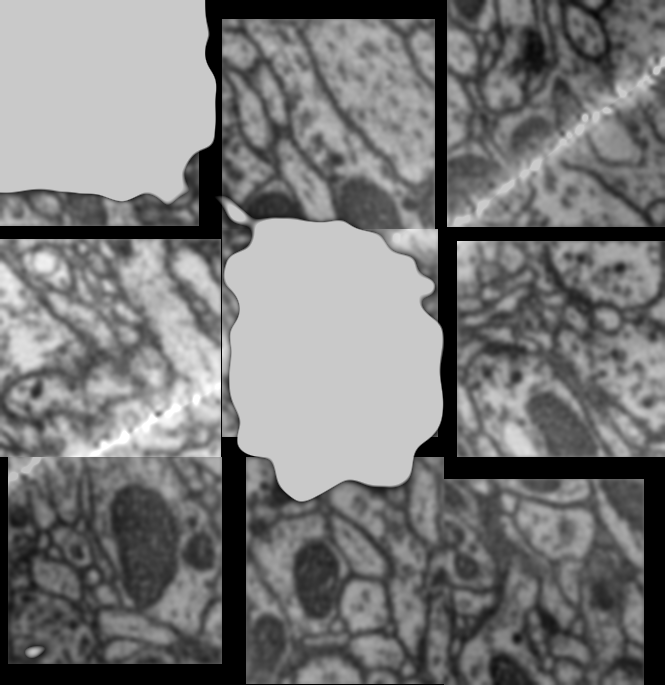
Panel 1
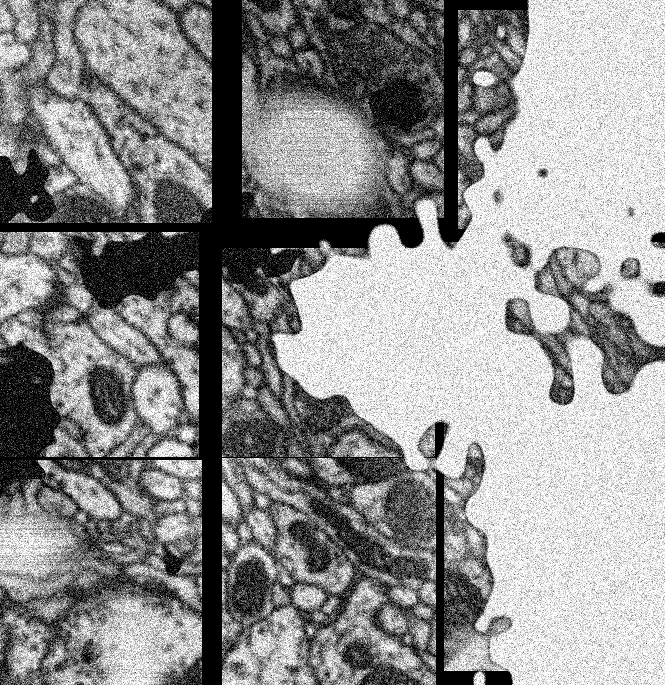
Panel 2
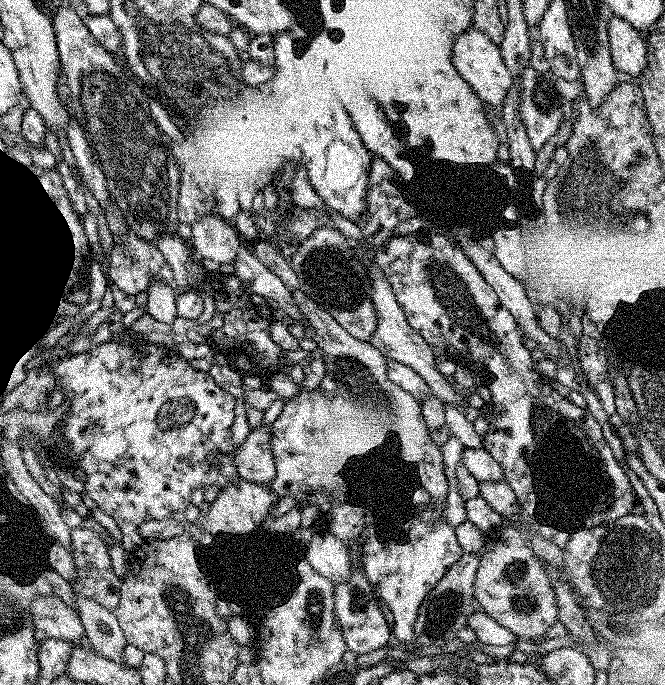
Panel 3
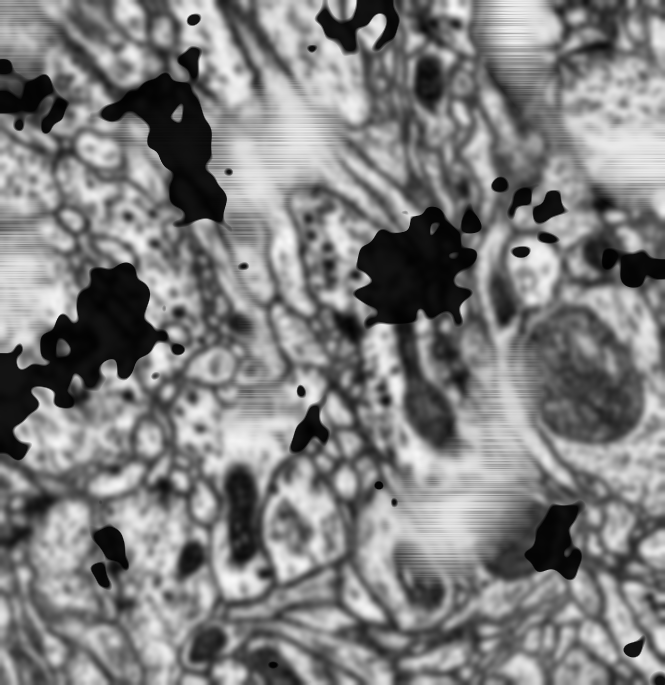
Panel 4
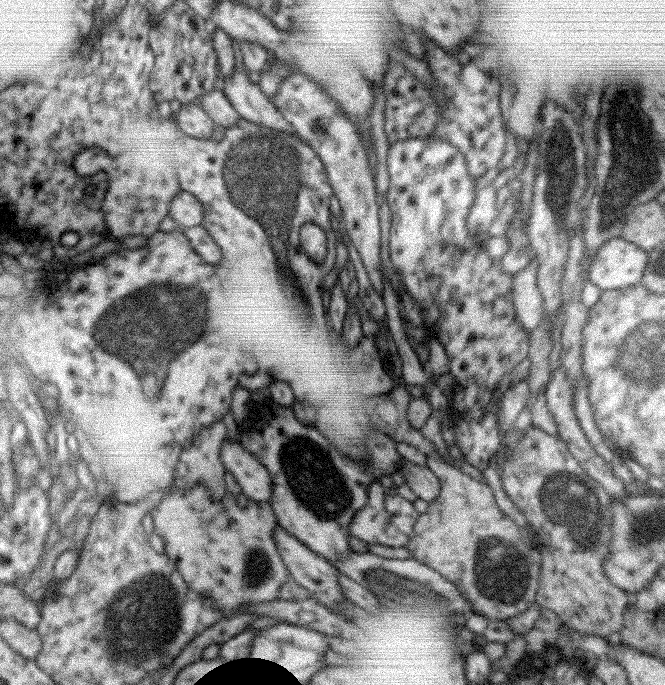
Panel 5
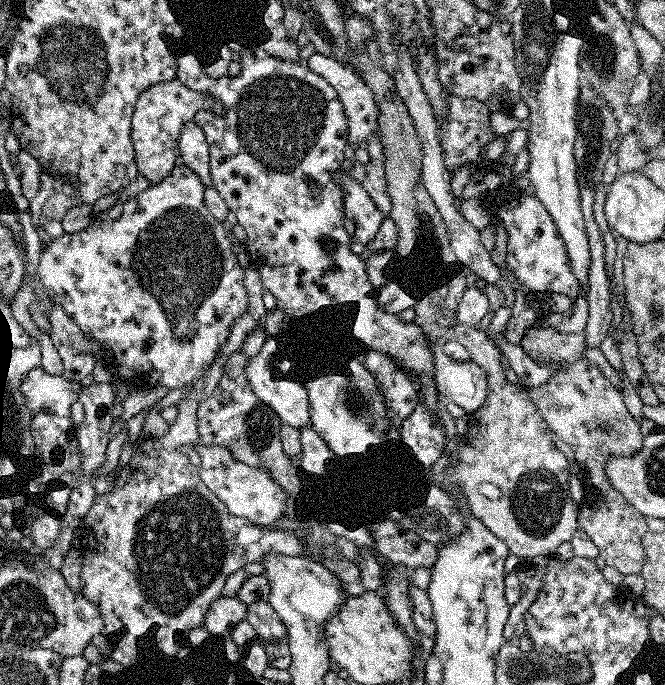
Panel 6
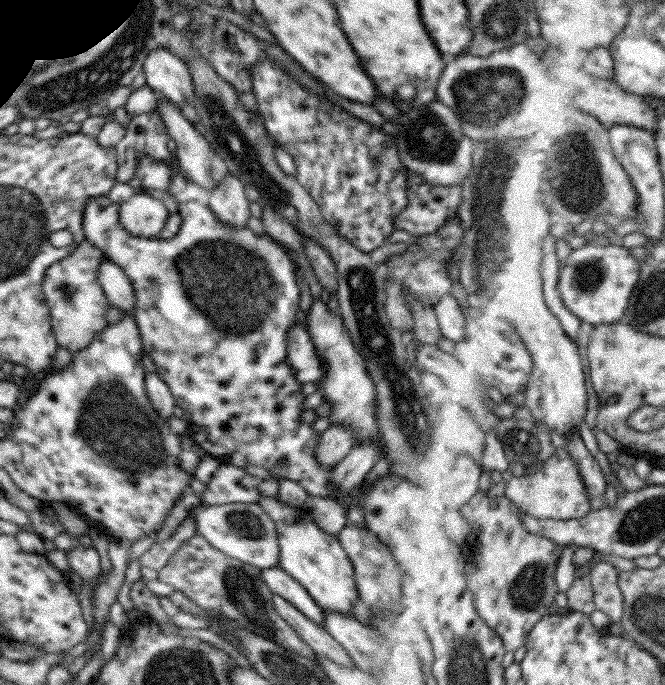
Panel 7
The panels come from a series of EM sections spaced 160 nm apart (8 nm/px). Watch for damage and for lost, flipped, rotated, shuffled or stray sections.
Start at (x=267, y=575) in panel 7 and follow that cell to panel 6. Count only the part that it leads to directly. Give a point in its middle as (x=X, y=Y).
(x=318, y=463)

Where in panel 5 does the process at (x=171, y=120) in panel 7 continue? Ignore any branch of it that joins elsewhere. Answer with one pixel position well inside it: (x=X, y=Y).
(x=244, y=96)

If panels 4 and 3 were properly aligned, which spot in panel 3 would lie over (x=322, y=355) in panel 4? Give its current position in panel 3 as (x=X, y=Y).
(x=443, y=400)

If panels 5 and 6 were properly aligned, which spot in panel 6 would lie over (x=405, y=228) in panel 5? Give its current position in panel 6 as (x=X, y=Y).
(x=446, y=160)

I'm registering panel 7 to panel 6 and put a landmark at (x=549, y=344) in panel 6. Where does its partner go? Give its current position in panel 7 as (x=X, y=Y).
(x=526, y=431)

